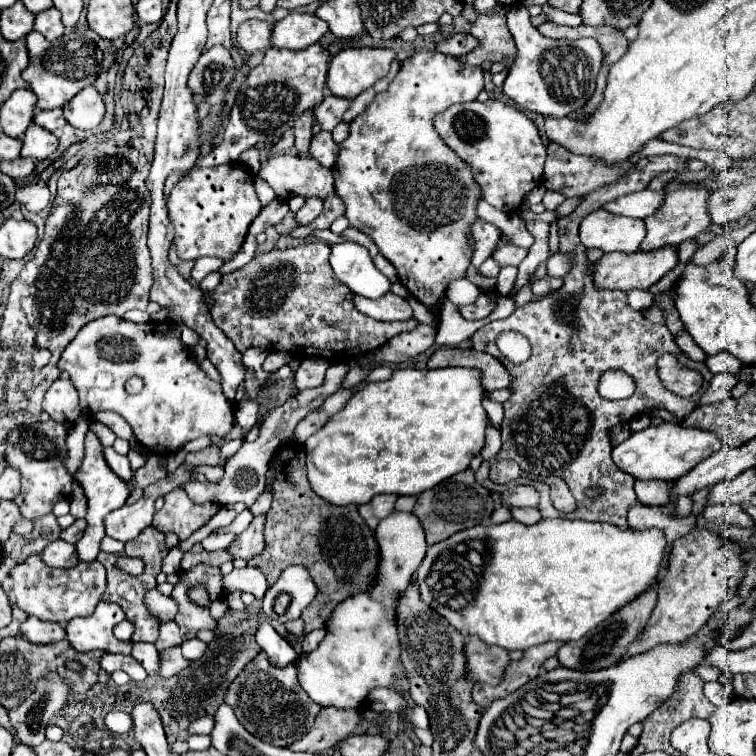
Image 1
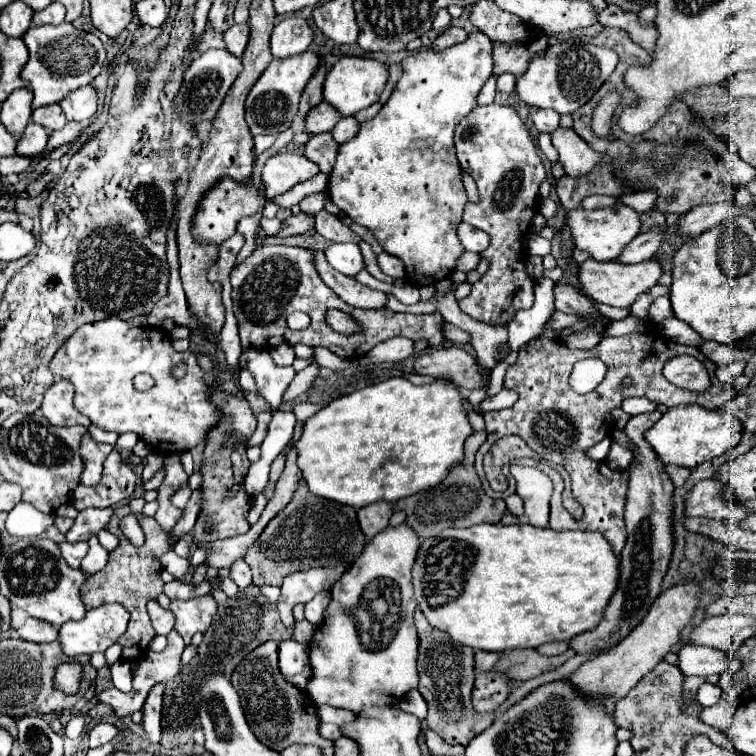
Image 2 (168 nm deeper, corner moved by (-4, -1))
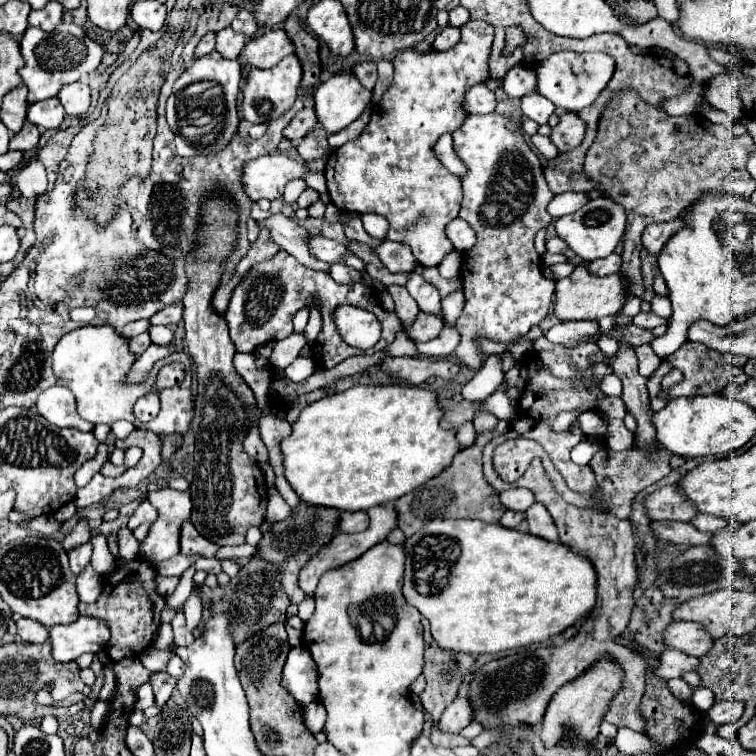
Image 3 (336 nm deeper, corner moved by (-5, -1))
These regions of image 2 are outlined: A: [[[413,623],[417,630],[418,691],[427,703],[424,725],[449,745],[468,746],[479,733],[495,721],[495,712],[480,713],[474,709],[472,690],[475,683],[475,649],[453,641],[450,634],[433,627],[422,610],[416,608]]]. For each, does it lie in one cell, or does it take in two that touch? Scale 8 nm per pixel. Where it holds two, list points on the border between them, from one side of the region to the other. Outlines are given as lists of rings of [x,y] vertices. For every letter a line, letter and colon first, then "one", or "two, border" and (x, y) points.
A: one

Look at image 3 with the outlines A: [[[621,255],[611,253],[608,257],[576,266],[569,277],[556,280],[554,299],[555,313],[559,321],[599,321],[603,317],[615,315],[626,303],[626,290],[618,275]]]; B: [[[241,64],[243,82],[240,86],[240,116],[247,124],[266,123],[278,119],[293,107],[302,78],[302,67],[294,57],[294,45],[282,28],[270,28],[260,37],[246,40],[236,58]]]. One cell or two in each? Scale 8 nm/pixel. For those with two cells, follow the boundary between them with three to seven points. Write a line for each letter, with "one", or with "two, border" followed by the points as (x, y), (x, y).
A: two, border (585, 263), (586, 270), (596, 276), (617, 273)
B: two, border (293, 54), (286, 54), (268, 68), (248, 67), (244, 69)

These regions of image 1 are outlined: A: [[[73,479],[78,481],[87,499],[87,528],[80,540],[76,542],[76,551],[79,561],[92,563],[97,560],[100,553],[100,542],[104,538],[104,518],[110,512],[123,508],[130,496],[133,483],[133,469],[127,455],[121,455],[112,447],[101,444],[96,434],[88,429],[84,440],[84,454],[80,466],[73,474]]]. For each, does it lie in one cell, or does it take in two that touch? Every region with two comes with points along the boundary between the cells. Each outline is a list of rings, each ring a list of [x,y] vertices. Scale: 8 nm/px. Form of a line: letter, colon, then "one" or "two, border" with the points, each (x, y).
A: two, border (104, 446), (102, 450), (103, 457), (109, 468), (121, 479), (131, 484)

